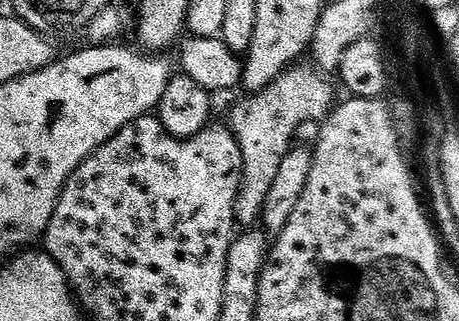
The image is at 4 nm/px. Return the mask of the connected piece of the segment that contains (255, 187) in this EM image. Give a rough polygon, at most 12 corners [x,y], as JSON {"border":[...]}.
{"border":[[294,64],[242,96],[233,215],[256,224],[297,128],[332,112],[330,78]]}

